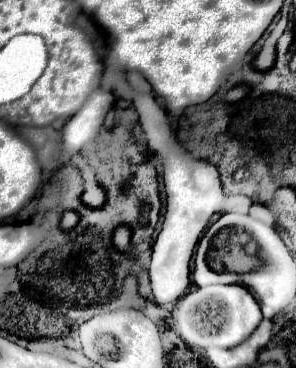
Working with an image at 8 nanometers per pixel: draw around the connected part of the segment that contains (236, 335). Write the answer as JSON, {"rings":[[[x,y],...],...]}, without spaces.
{"rings":[[[208,286],[208,288],[194,288],[188,294],[184,294],[174,310],[174,330],[176,334],[190,346],[190,348],[208,348],[208,346],[218,346],[218,348],[228,348],[234,346],[262,320],[262,312],[254,296],[244,288],[244,286]]]}

